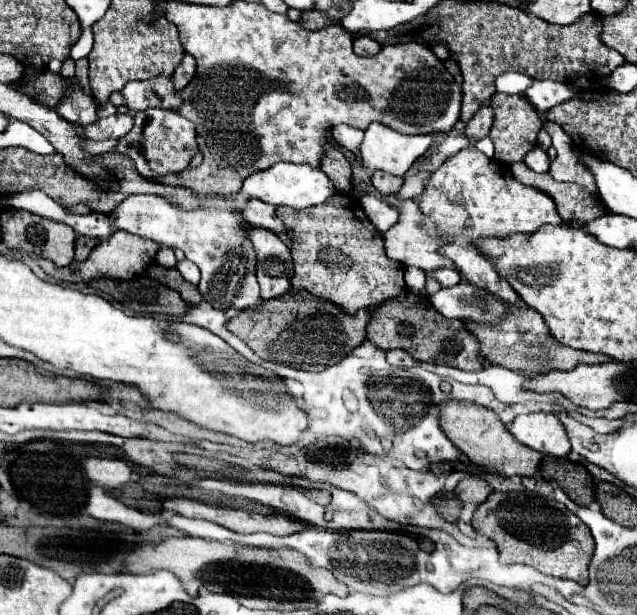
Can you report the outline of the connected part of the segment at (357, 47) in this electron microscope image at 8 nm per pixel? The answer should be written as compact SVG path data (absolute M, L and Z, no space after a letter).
M364 35L364 37L360 37L360 39L354 39L354 53L360 55L360 57L376 55L380 49L382 49L382 47L380 47L374 39L370 39L368 35Z

